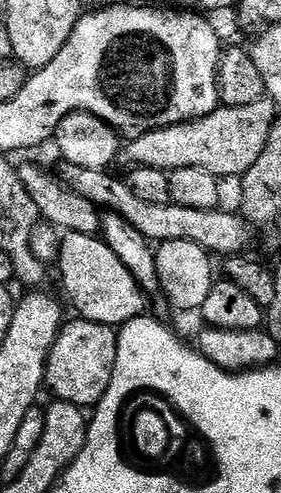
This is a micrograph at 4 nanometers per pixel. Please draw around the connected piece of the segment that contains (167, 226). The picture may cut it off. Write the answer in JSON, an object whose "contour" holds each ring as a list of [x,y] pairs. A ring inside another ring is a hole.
{"contour":[[[62,162],[61,168],[55,171],[56,178],[66,187],[78,194],[79,197],[86,198],[98,209],[123,217],[127,225],[132,225],[134,229],[139,229],[143,237],[147,237],[154,244],[160,245],[169,241],[189,241],[201,246],[208,253],[214,256],[228,257],[242,254],[249,243],[251,228],[240,214],[233,215],[226,209],[208,211],[207,209],[187,209],[180,207],[175,202],[152,203],[143,201],[131,193],[131,189],[126,185],[124,178],[109,175],[108,170],[83,169],[77,165]]]}

